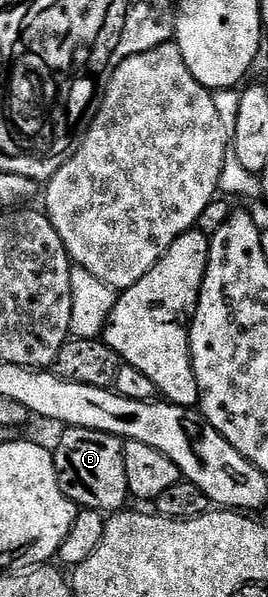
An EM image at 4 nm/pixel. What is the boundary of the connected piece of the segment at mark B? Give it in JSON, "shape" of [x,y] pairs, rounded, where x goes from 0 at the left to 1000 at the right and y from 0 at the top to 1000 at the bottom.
{"shape":[[[250,717],[224,747],[198,757],[209,801],[224,807],[224,821],[239,821],[246,832],[272,844],[291,846],[295,853],[340,851],[384,861],[425,861],[466,853],[485,822],[463,787],[459,749],[459,739],[418,727],[388,727],[358,720],[313,720],[310,717]]]}

